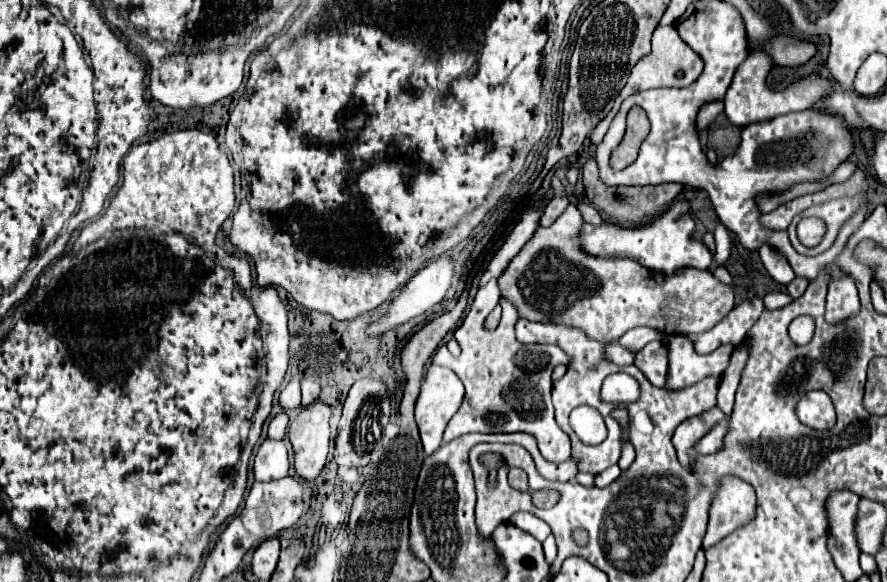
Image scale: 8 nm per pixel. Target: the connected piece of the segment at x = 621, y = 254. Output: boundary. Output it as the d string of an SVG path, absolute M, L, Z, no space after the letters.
M677 198L671 202L667 212L657 216L653 222L645 226L635 228L623 228L611 222L601 222L597 228L593 228L591 238L583 244L583 250L589 252L589 256L603 256L603 258L629 258L637 260L641 266L671 274L681 266L695 266L701 270L707 270L713 262L711 252L703 244L701 238L695 238L695 220L689 212L689 202L685 198Z

